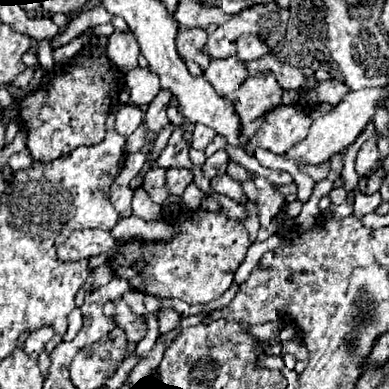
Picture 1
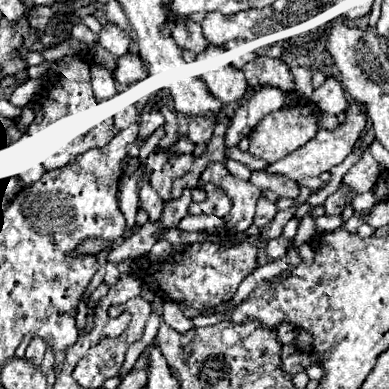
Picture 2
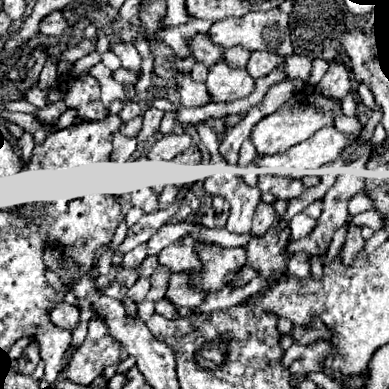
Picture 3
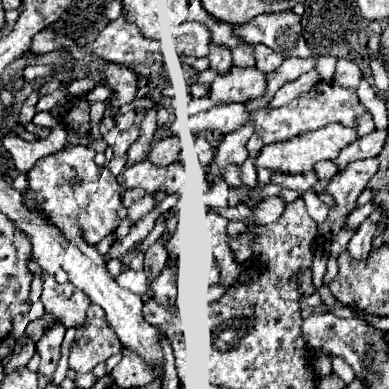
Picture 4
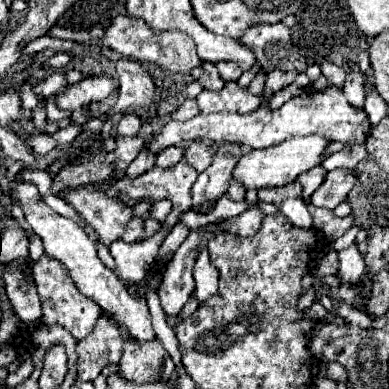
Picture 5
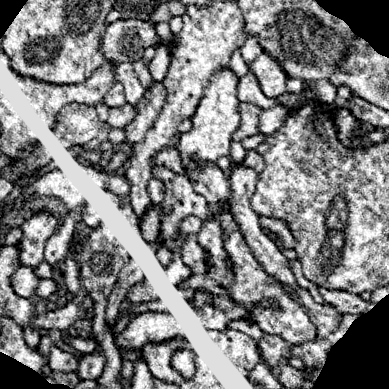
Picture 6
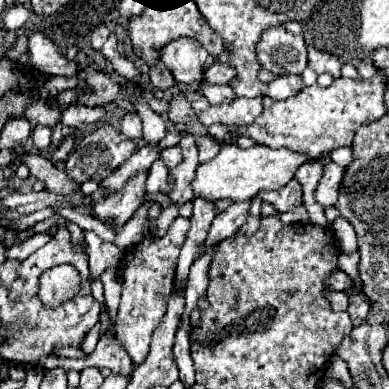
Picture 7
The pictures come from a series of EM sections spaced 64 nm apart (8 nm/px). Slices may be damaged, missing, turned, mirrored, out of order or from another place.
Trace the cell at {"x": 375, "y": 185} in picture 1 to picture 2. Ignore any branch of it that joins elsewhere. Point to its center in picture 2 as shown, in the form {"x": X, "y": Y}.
{"x": 362, "y": 203}

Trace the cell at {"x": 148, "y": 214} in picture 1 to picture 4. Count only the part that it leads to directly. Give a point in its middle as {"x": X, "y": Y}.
{"x": 176, "y": 180}

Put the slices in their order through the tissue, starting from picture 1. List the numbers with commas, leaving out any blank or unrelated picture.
1, 2, 3, 4, 5, 6, 7

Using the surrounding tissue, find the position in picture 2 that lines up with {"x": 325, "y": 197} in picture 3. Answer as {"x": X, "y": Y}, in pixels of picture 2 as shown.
{"x": 322, "y": 197}

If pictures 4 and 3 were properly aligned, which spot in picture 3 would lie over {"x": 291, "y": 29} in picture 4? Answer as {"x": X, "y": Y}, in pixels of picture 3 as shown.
{"x": 279, "y": 30}

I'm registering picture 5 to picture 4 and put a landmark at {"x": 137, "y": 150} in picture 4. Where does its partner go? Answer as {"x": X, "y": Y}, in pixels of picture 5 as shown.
{"x": 141, "y": 156}

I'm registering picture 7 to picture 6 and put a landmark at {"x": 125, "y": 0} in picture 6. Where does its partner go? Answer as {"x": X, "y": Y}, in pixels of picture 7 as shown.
{"x": 310, "y": 25}

